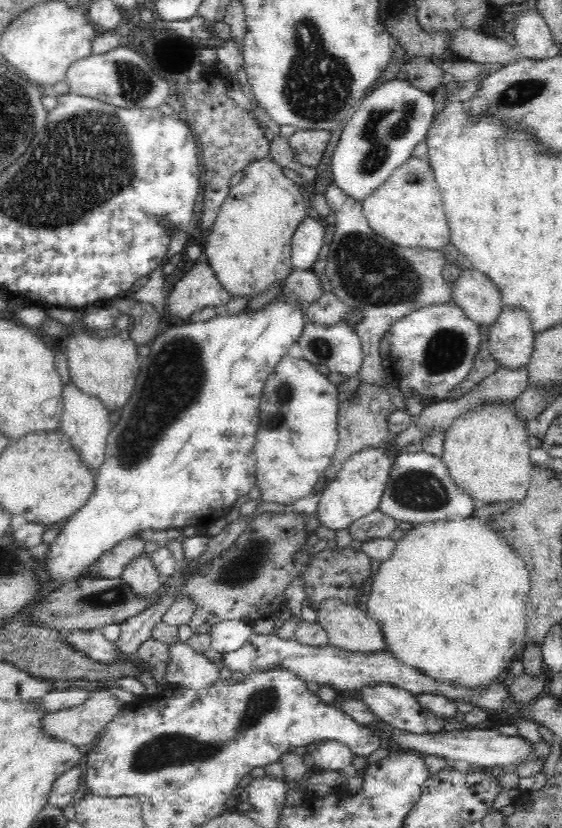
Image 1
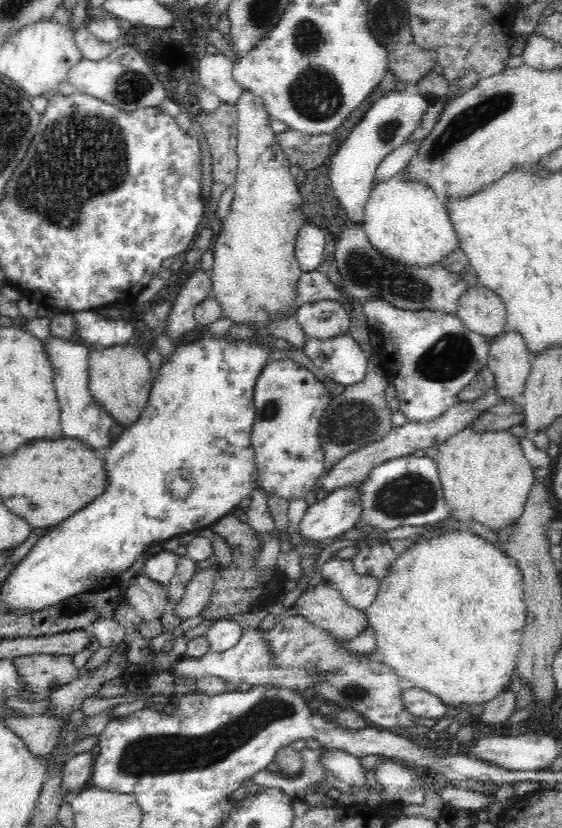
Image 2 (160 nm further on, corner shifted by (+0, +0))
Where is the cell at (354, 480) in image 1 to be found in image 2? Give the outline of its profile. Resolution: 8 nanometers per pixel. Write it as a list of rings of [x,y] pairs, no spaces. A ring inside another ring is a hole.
[[[344,486],[341,489],[332,490],[327,494],[319,497],[318,501],[309,506],[301,518],[298,526],[293,529],[299,529],[299,535],[302,539],[306,539],[307,543],[322,543],[328,539],[335,540],[340,535],[355,526],[358,518],[360,518],[360,502],[356,497],[356,486]]]

